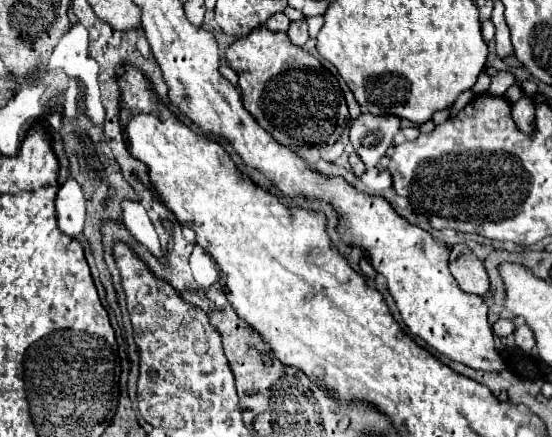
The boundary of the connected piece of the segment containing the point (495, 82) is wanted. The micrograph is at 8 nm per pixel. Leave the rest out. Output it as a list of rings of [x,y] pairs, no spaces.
[[[498,71],[494,77],[492,77],[492,85],[488,89],[488,93],[494,93],[494,95],[504,95],[508,87],[512,87],[516,83],[516,77],[512,71]]]

